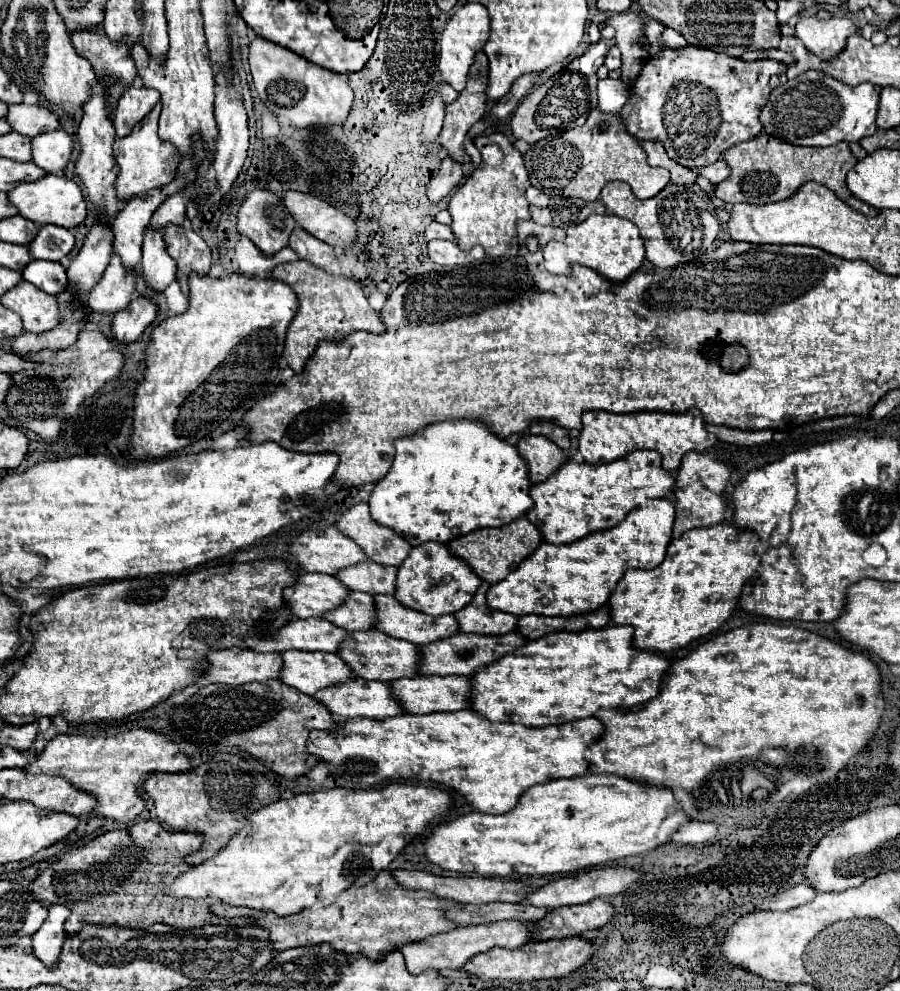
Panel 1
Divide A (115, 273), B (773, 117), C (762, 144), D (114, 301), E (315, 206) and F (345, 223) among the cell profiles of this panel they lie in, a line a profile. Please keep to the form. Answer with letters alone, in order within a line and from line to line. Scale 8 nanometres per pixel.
A D
B
C
E F

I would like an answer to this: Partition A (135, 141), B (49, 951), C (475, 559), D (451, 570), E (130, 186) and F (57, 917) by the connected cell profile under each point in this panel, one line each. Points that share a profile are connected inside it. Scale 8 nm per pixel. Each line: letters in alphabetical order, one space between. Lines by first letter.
A E
B F
C
D

